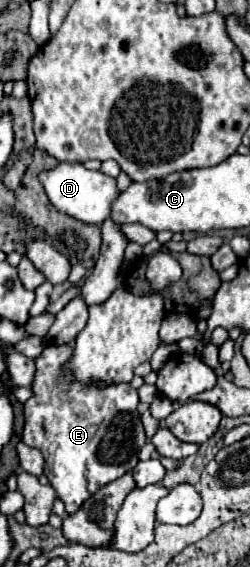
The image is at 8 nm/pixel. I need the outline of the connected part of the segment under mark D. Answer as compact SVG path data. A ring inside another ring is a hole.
M79 162L59 164L53 170L41 172L39 180L47 192L49 202L59 212L65 212L67 216L73 216L85 224L95 224L95 226L101 226L109 218L109 206L119 194L117 186L115 186L115 178L103 174L101 170L87 170Z

